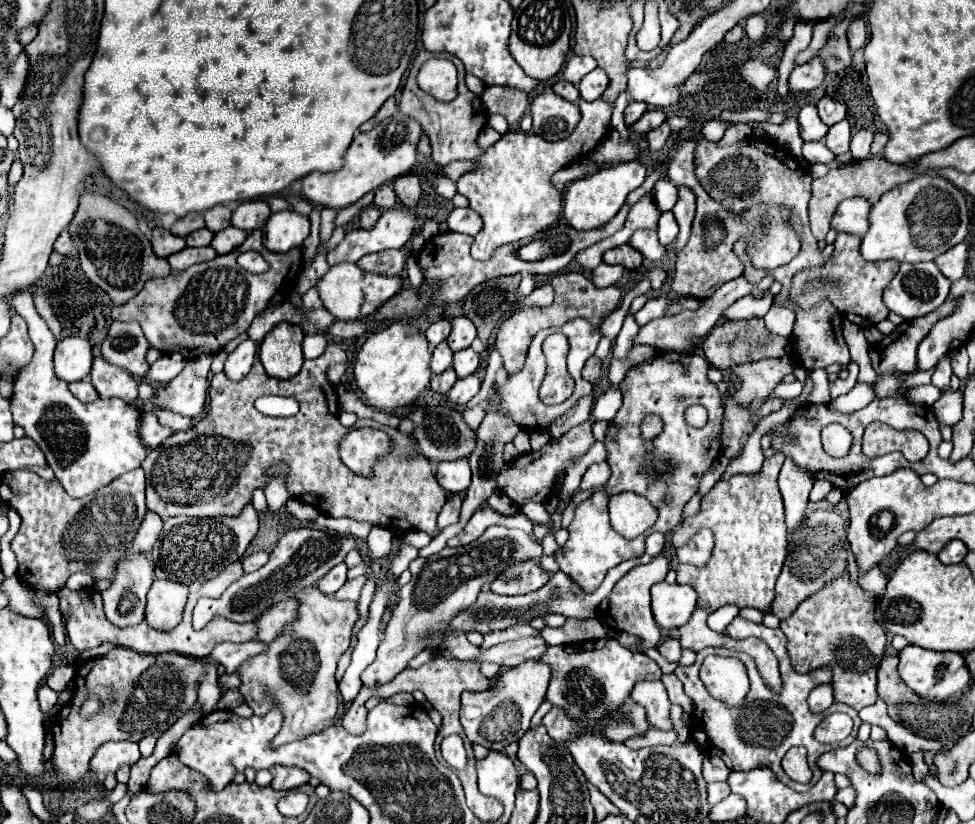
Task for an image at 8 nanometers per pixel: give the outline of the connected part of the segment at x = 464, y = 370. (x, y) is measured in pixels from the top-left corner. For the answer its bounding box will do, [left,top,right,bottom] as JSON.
[454,347,480,377]

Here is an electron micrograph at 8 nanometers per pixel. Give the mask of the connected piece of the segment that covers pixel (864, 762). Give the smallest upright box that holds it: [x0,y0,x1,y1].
[858,747,880,775]

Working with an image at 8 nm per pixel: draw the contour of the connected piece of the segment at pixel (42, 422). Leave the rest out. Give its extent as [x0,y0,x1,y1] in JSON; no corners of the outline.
[10,289,146,499]

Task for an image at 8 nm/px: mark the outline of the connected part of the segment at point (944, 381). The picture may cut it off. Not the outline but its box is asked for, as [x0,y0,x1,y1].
[932,357,952,389]

